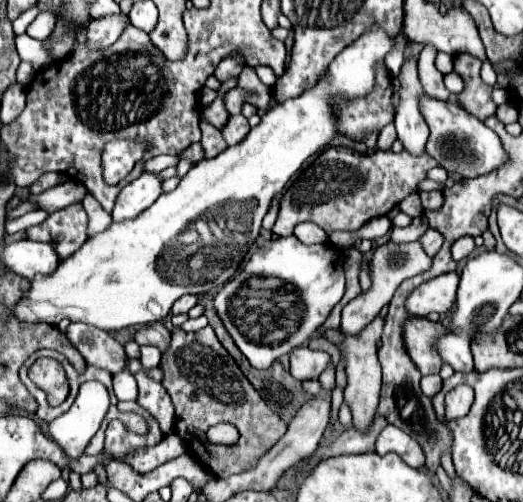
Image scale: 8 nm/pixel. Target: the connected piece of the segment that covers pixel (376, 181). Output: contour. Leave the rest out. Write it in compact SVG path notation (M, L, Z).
M328 147L298 175L280 199L280 213L272 233L280 237L292 235L300 221L312 221L326 233L358 231L364 223L386 215L406 195L416 191L418 183L426 179L428 169L432 167L440 167L440 163L428 153L416 157L406 149L400 153L378 149L372 155L362 155L350 147Z

